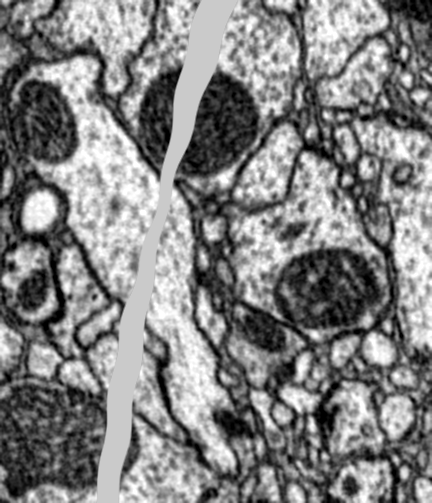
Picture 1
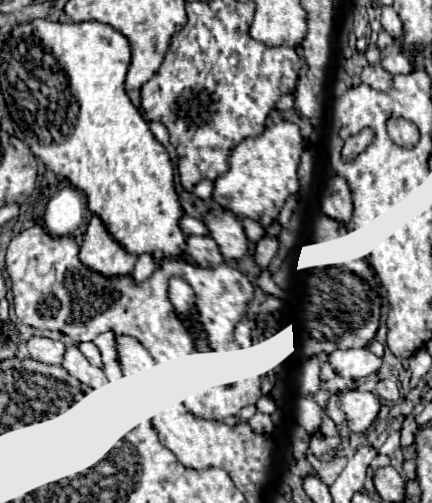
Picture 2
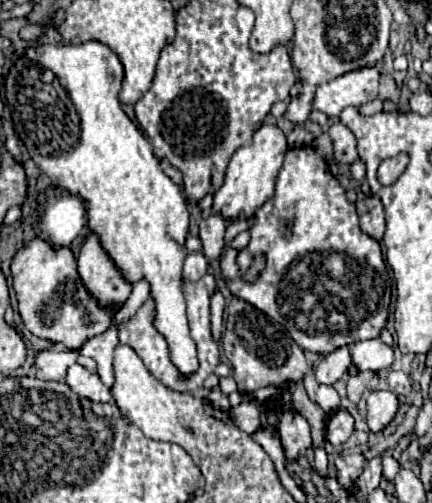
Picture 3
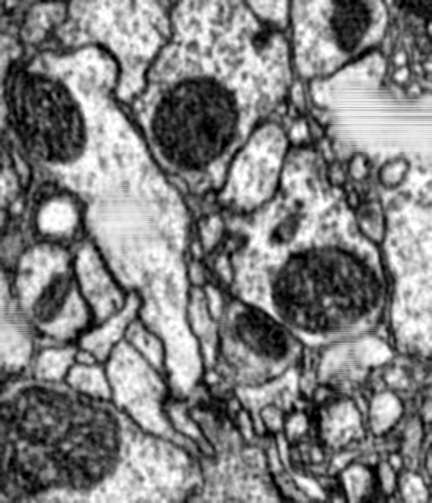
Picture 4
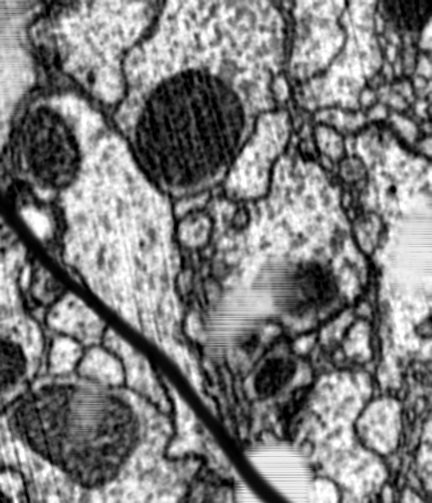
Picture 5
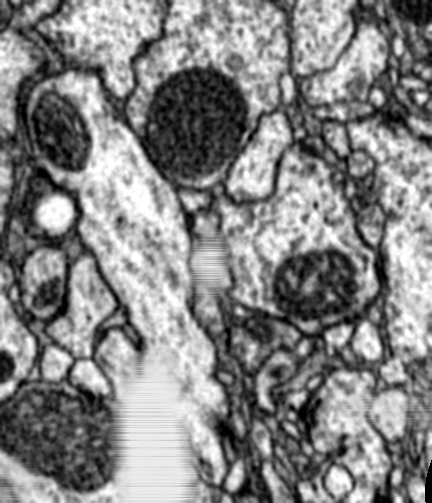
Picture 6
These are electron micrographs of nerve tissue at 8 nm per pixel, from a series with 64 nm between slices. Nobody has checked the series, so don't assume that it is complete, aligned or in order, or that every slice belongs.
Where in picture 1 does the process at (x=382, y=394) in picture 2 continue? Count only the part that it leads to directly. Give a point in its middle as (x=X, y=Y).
(x=403, y=377)

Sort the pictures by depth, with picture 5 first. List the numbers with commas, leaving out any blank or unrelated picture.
5, 6, 1, 4, 3, 2

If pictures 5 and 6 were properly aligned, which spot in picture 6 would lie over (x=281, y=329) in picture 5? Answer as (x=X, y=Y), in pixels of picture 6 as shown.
(x=289, y=321)

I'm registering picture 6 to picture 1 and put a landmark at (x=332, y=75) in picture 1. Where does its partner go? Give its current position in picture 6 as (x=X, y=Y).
(x=323, y=73)

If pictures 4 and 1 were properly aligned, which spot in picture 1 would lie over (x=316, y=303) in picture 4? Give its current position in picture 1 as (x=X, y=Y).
(x=320, y=304)

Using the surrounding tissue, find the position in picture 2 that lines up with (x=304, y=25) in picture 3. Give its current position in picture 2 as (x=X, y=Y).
(x=314, y=14)

